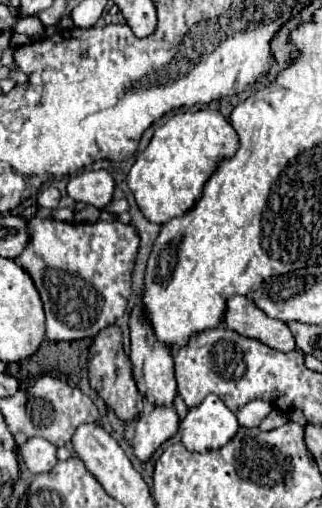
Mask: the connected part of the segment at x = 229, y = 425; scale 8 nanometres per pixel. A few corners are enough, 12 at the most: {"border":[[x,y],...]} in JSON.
{"border":[[208,395],[180,421],[188,451],[220,449],[238,419]]}

